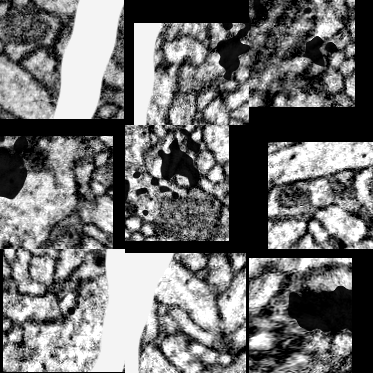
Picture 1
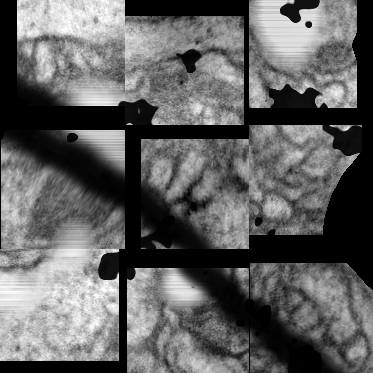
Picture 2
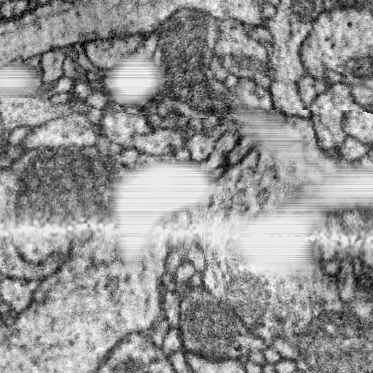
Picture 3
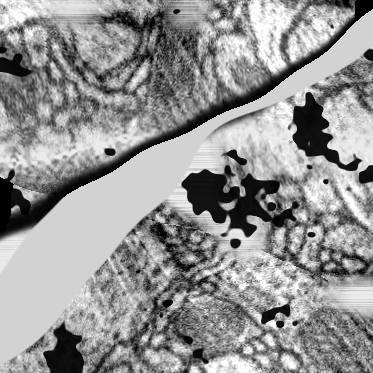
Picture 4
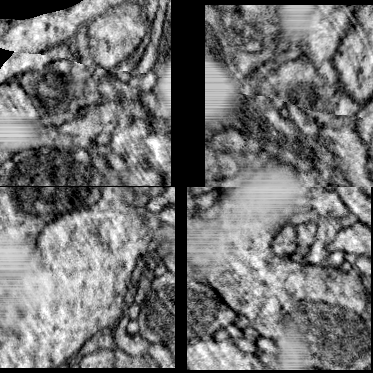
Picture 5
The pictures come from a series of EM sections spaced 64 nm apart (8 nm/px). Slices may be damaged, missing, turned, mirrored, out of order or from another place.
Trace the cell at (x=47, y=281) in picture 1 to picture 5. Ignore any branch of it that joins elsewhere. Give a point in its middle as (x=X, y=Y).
(x=230, y=168)

